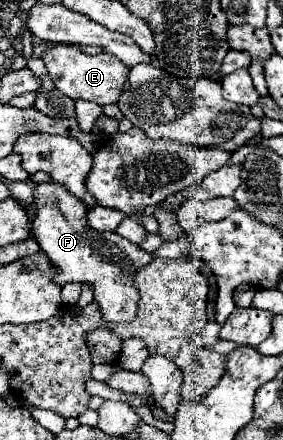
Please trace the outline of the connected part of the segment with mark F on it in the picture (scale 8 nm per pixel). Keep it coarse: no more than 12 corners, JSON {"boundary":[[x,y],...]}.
{"boundary":[[35,186],[33,232],[55,282],[89,284],[105,322],[137,316],[153,256],[87,226],[87,206]]}

